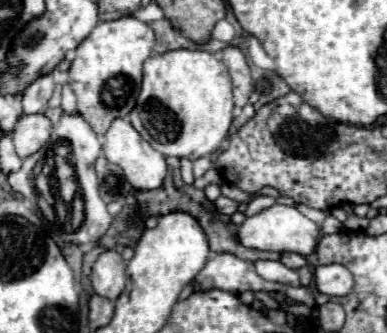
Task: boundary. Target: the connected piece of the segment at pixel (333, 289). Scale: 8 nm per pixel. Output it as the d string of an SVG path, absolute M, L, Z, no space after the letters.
M341 264L317 266L315 270L315 286L321 294L329 296L345 296L353 290L353 276Z

